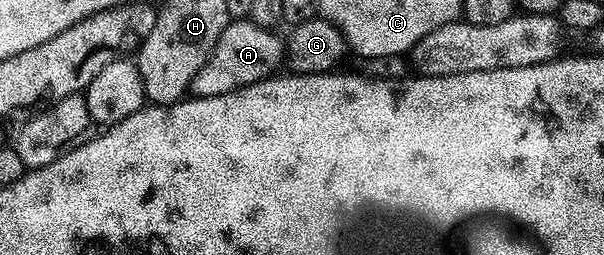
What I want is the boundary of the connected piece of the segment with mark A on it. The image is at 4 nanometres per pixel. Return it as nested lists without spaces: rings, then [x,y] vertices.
[[[235,19],[221,31],[211,57],[201,67],[191,84],[190,92],[196,97],[212,97],[255,85],[267,77],[276,76],[285,65],[285,41],[275,34],[274,28],[258,25],[250,19]]]

